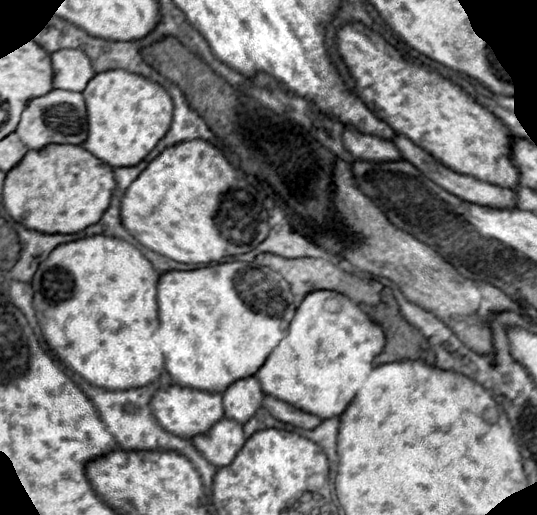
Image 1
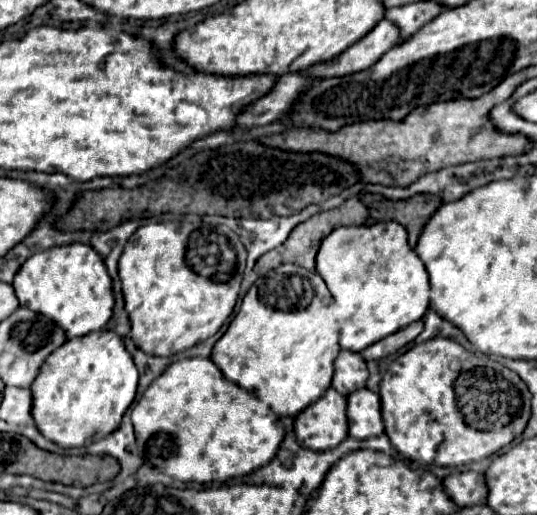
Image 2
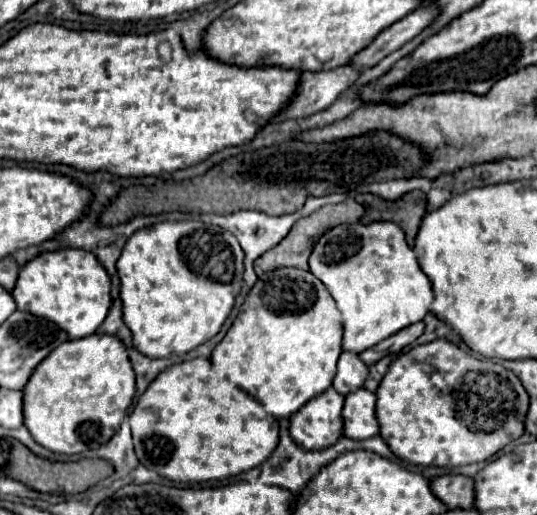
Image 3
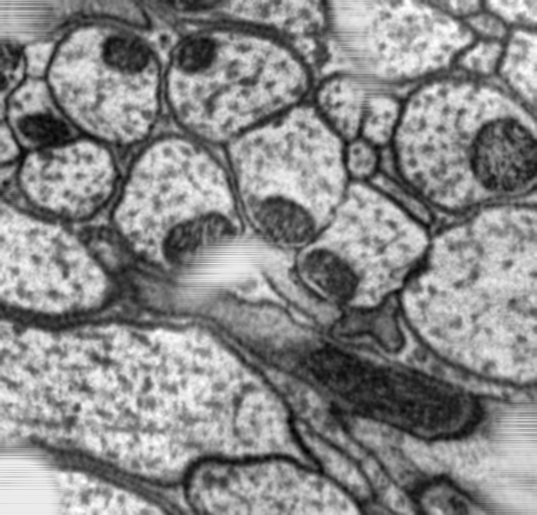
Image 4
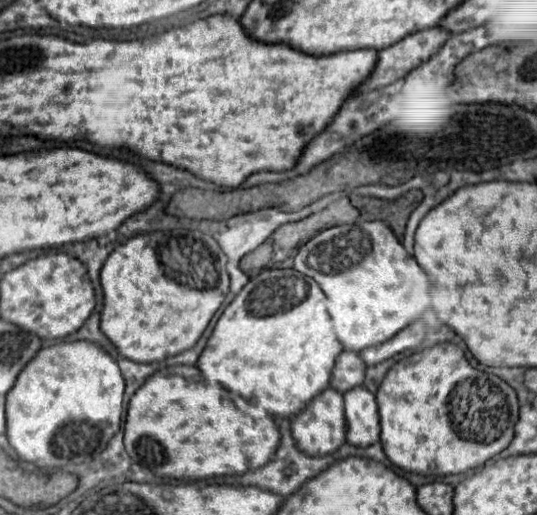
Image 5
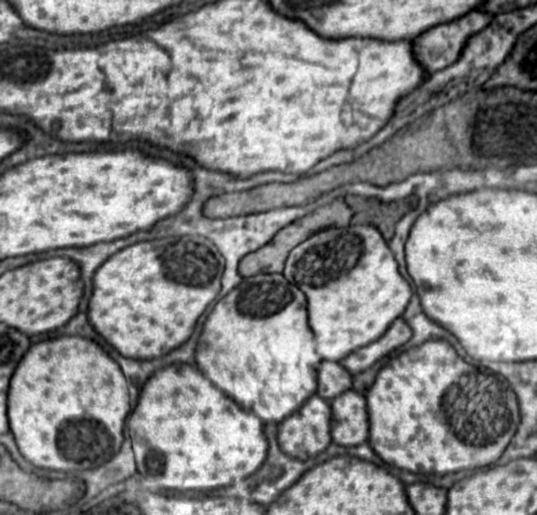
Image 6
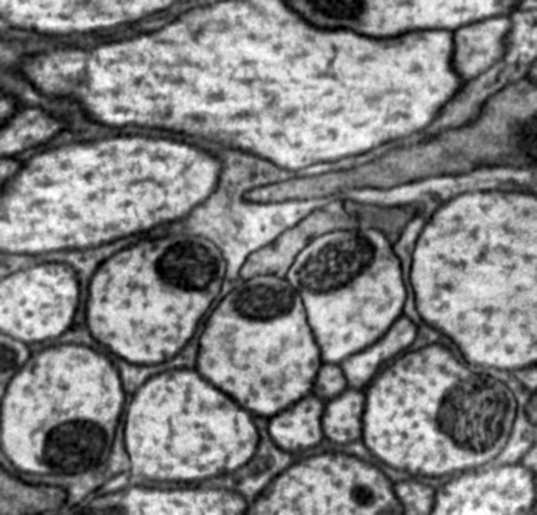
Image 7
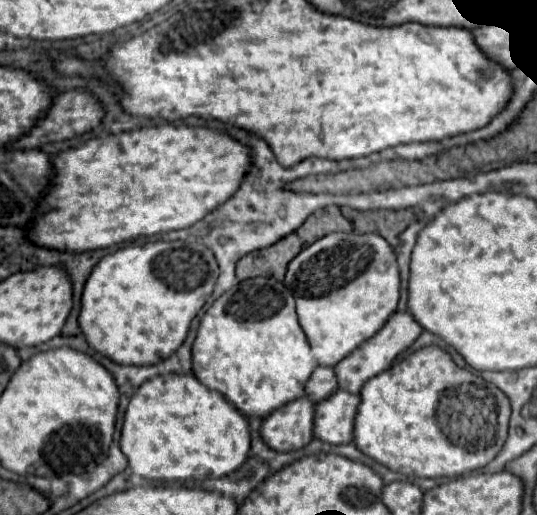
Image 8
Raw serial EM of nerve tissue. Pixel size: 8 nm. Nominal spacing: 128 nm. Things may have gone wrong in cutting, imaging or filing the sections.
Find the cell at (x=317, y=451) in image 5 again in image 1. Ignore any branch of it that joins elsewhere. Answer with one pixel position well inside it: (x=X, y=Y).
(x=188, y=414)

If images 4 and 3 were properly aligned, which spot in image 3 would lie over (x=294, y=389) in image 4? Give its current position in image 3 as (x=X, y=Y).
(x=321, y=132)

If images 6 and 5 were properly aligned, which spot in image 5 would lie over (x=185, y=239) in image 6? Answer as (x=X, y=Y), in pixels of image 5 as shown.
(x=181, y=238)

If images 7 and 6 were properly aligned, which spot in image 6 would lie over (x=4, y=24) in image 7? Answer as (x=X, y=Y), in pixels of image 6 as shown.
(x=6, y=31)

